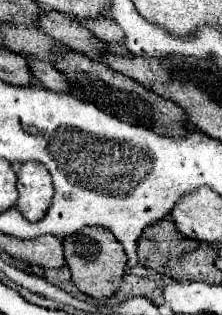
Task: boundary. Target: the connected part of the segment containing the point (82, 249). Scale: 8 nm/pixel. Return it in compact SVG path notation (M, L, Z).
M82 228L80 232L64 238L64 258L72 272L76 288L92 298L110 298L120 290L122 276L126 270L126 254L122 244L106 228Z

